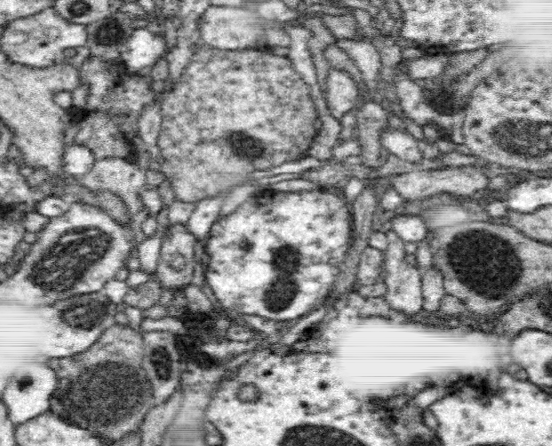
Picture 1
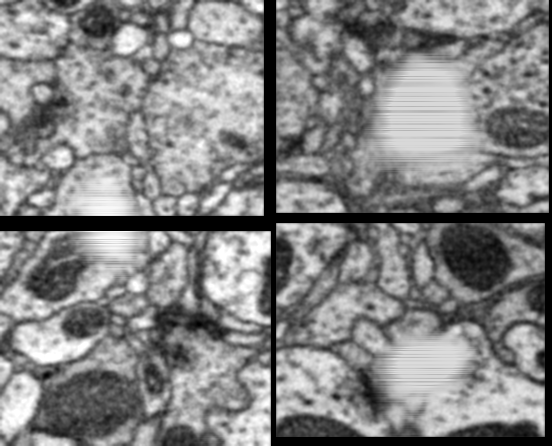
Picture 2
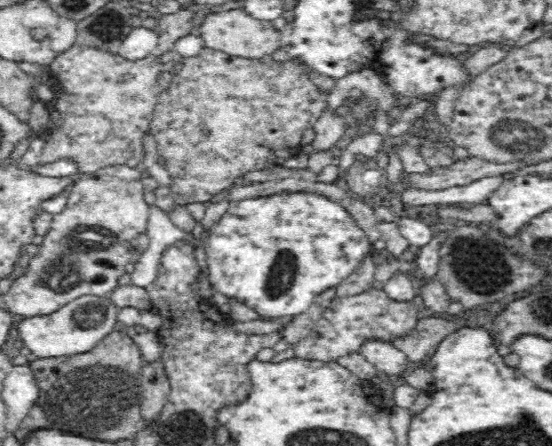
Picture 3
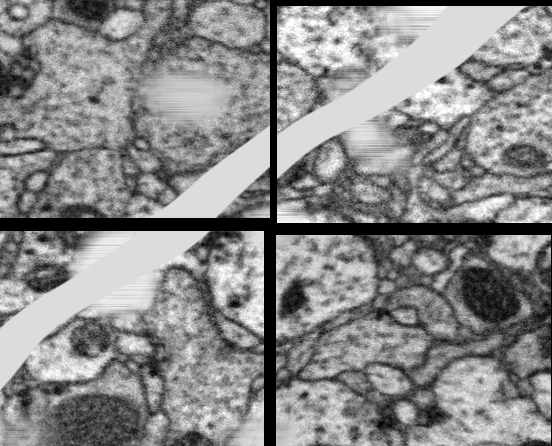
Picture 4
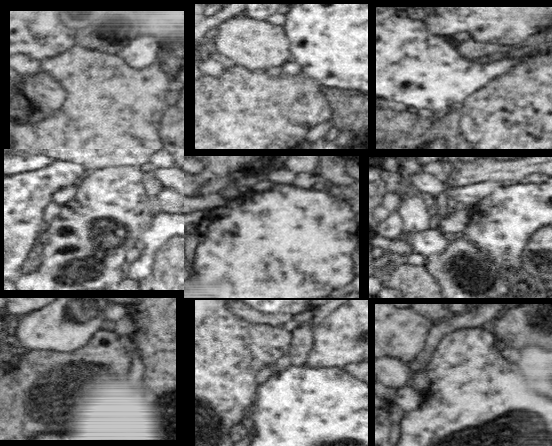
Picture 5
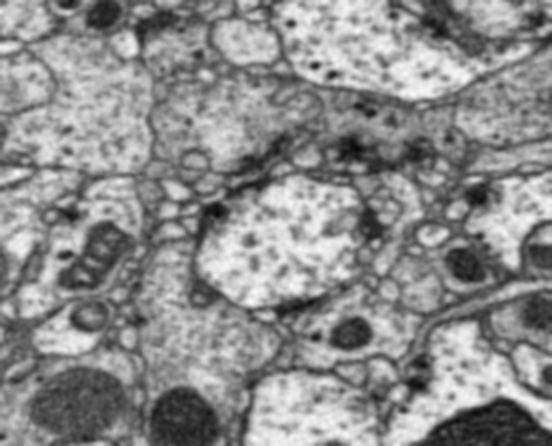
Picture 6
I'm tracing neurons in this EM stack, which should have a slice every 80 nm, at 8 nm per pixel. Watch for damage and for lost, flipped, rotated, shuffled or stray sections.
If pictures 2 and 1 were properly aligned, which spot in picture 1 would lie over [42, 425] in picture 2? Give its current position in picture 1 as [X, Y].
[47, 417]

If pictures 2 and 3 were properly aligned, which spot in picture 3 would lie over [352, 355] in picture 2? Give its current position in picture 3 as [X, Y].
[360, 364]

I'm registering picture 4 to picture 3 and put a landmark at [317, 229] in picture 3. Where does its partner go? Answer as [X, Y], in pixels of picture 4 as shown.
[330, 259]

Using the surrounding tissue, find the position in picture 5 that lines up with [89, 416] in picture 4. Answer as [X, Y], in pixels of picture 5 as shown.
[76, 381]

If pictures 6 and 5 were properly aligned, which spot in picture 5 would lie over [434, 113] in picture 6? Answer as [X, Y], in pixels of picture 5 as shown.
[441, 119]

